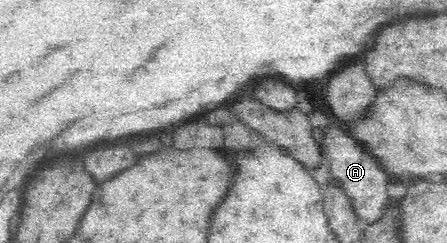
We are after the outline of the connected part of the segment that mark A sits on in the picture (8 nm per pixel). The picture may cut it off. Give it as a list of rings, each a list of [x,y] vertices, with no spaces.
[[[328,125],[322,131],[324,141],[321,146],[322,164],[328,165],[331,182],[336,183],[339,188],[351,199],[352,209],[356,212],[362,225],[375,222],[383,214],[383,205],[387,198],[388,176],[387,173],[379,166],[375,158],[366,153],[360,142],[353,135],[344,134],[342,129],[336,125]]]

